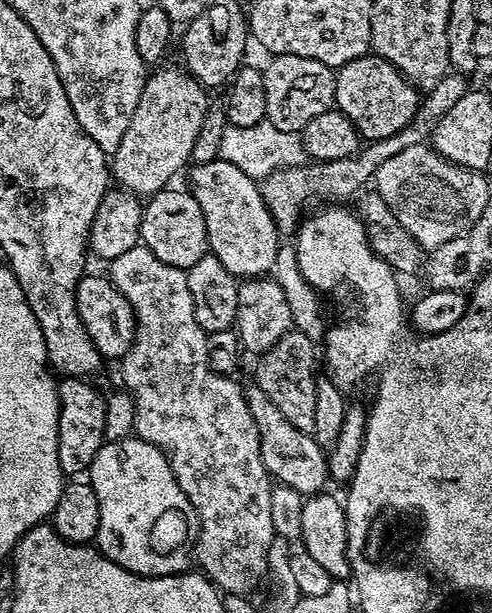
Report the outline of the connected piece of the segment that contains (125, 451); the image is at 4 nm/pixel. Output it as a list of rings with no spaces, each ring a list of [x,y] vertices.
[[[135,436],[116,442],[105,441],[104,447],[92,461],[90,481],[94,488],[94,496],[98,496],[100,519],[95,545],[101,554],[106,555],[114,564],[126,568],[131,574],[140,575],[141,578],[183,574],[189,569],[190,551],[193,549],[196,535],[200,532],[200,521],[186,492],[182,492],[170,468],[168,457],[154,443]]]

